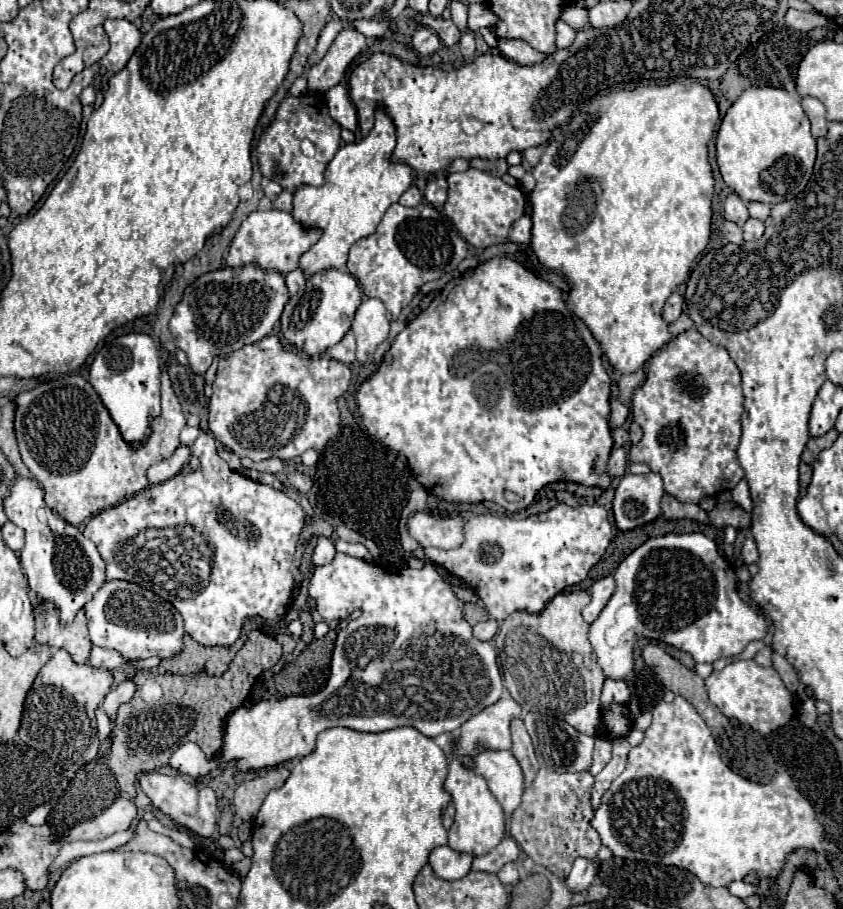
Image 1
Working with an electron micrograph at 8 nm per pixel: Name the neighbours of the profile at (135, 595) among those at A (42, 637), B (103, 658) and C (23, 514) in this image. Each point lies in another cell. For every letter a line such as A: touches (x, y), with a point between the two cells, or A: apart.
A: touches (87, 627)
B: touches (113, 650)
C: touches (94, 594)

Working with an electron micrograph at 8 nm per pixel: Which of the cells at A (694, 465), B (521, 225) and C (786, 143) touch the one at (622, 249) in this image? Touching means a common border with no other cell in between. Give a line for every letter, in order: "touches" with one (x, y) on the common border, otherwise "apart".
A: touches (657, 351)
B: touches (531, 229)
C: touches (720, 122)

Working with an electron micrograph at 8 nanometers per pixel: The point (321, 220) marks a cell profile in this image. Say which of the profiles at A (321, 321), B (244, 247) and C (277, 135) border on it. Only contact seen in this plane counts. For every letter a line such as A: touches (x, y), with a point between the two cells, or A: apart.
A: touches (326, 269)
B: touches (305, 228)
C: touches (323, 173)

